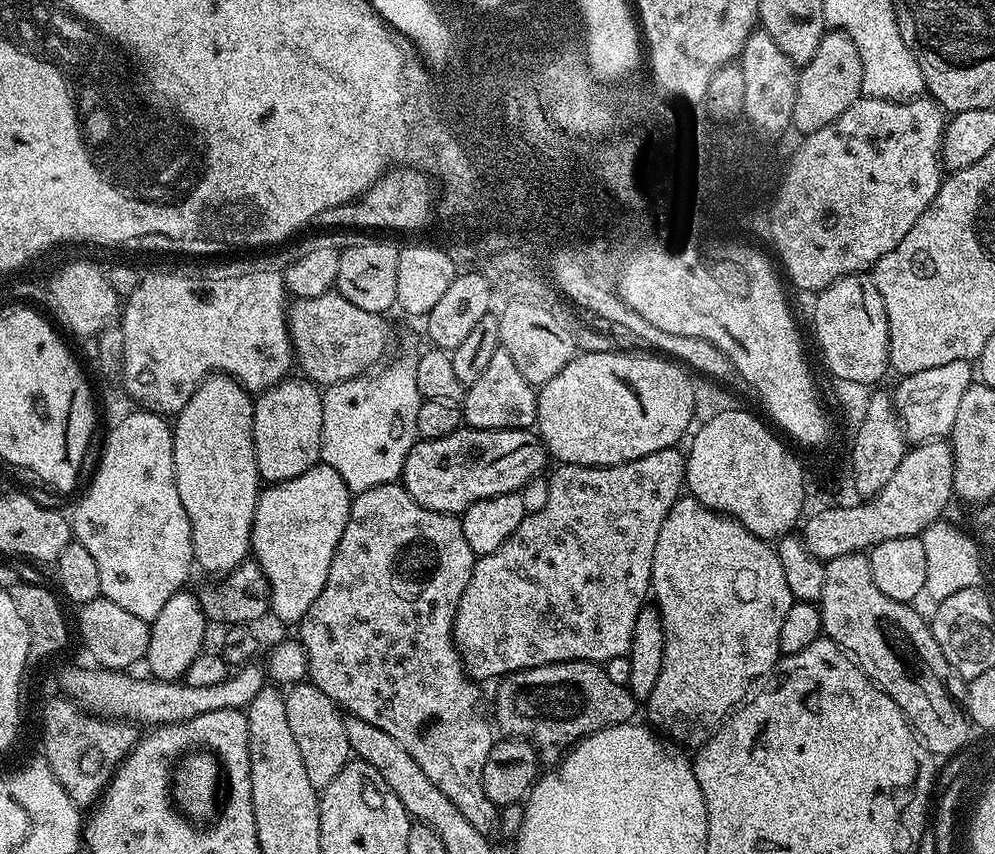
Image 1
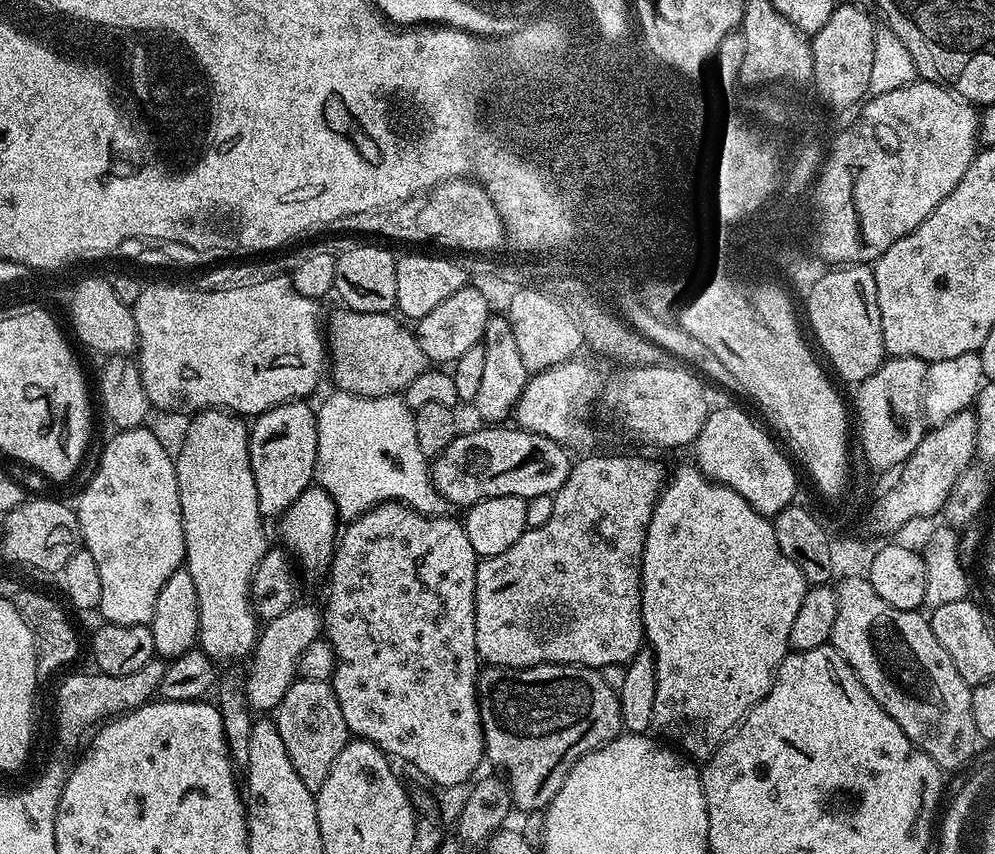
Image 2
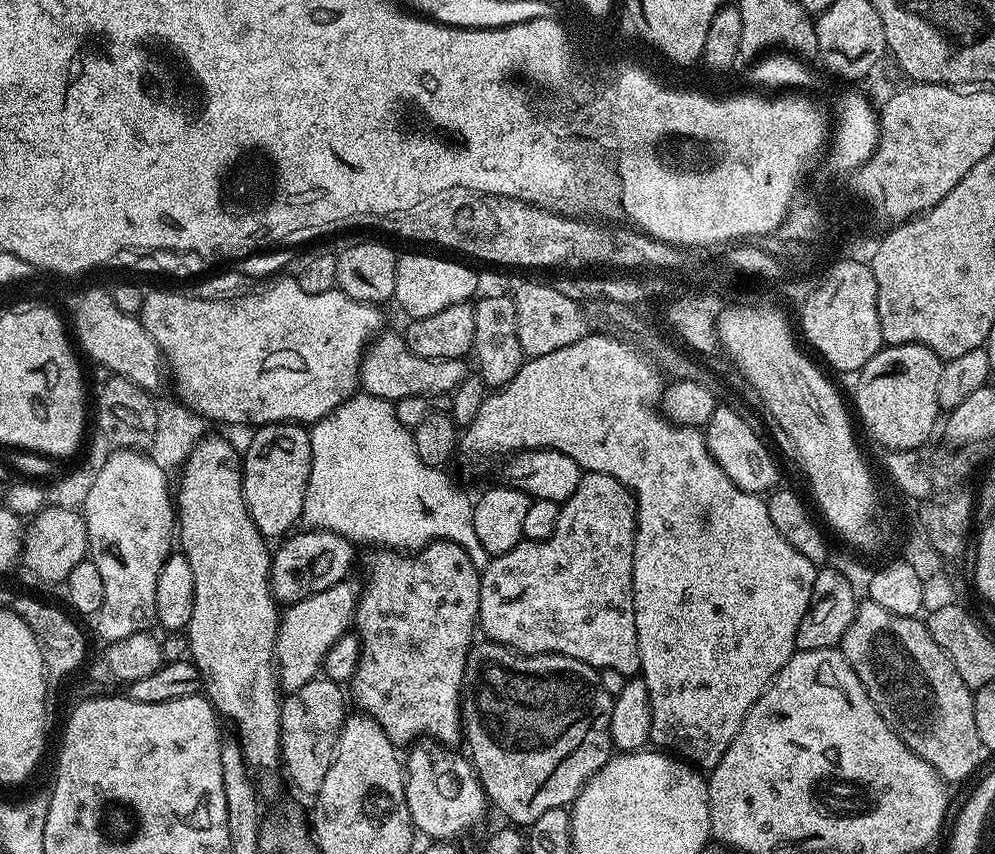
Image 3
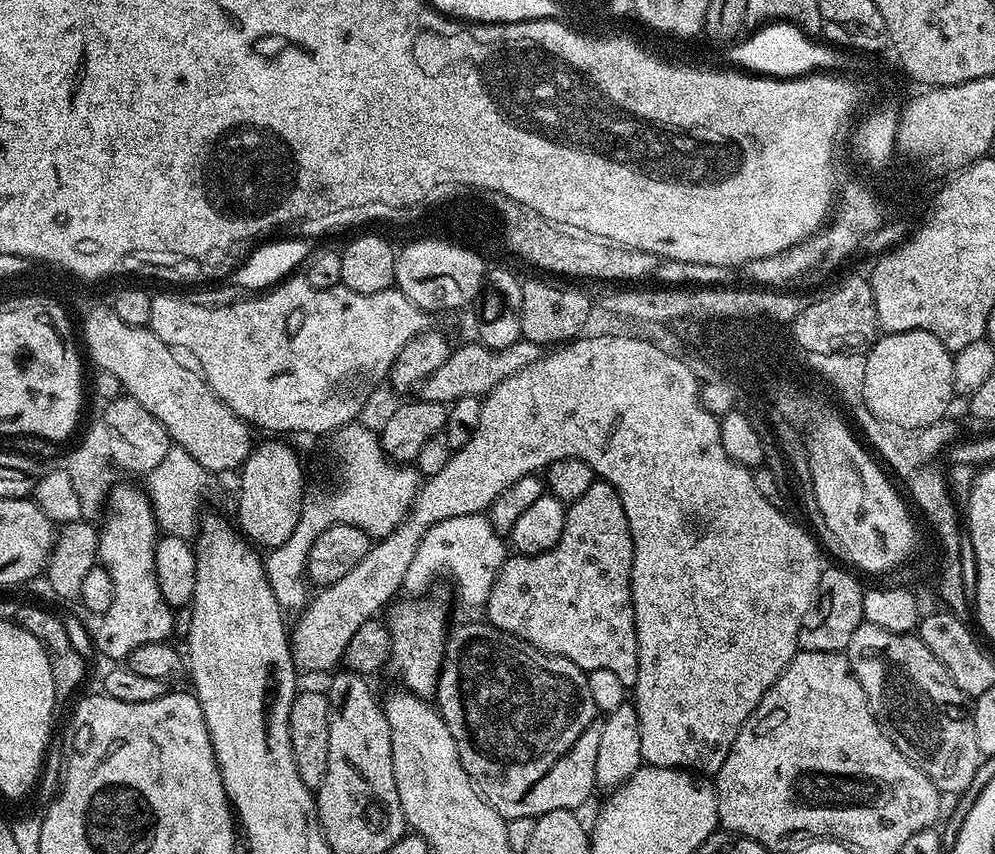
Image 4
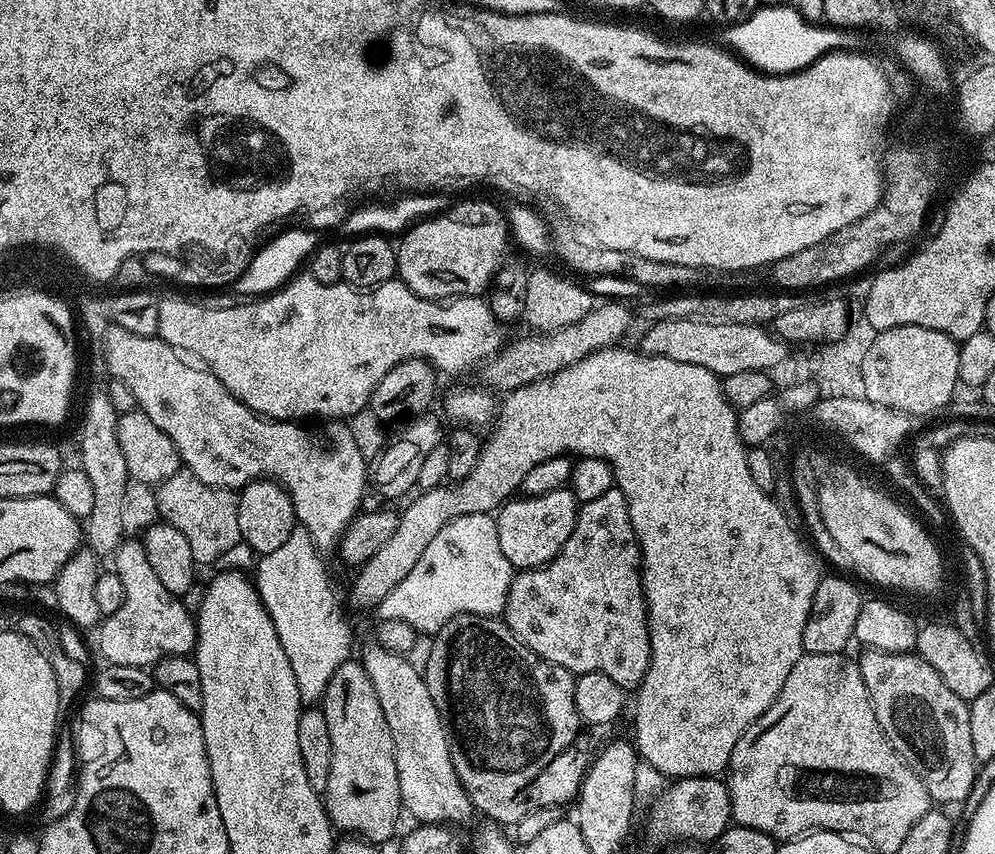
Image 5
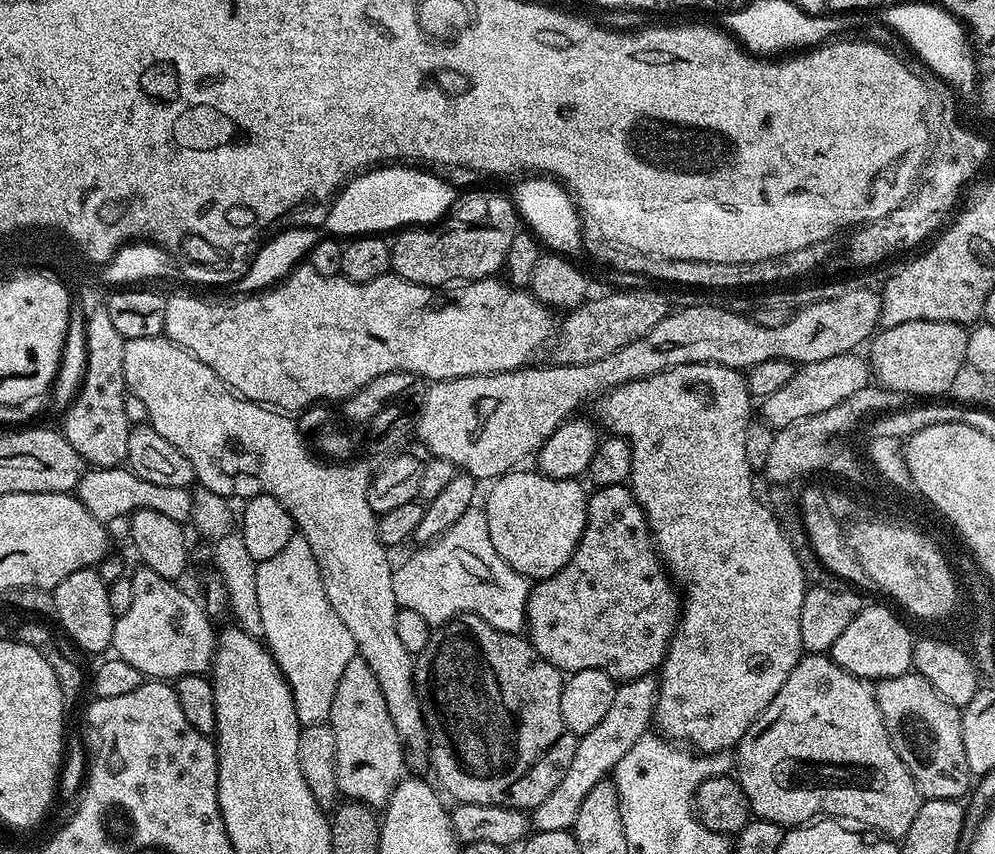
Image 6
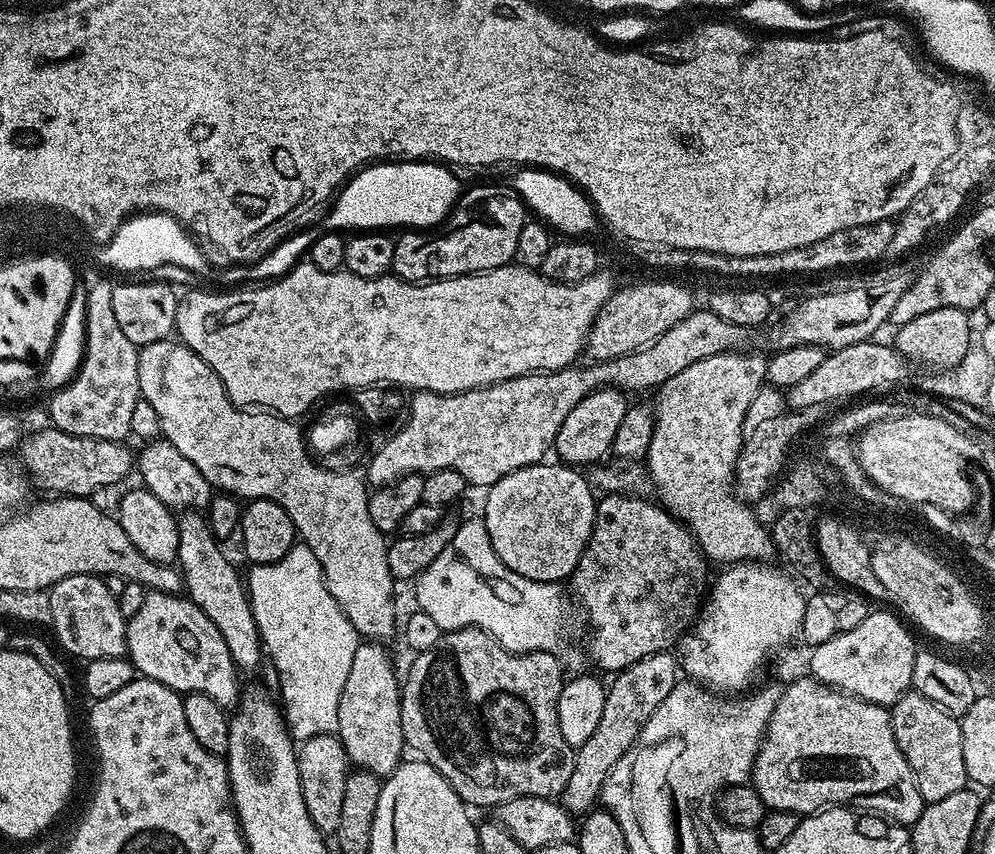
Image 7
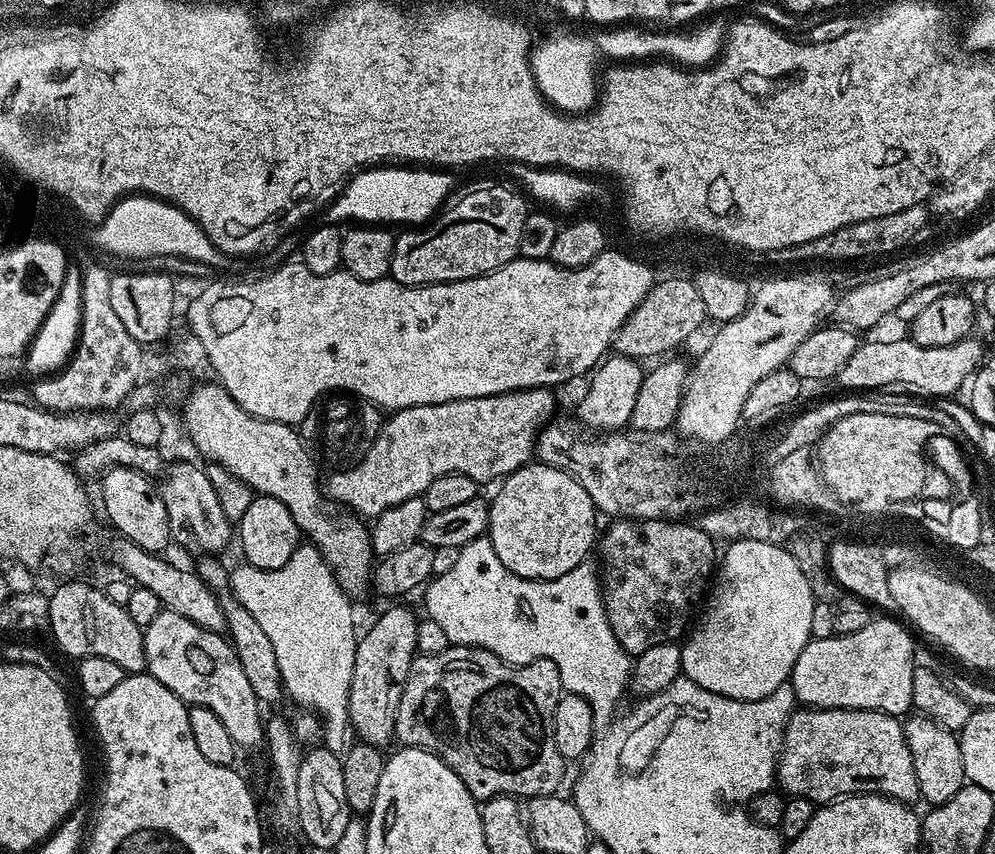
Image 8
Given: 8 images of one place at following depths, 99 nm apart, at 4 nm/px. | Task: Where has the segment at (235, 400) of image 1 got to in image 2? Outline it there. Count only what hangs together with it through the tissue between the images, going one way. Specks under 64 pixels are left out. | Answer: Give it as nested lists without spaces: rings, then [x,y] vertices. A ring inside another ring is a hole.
[[[205,408],[191,417],[185,441],[174,456],[178,502],[182,506],[184,564],[198,589],[198,644],[205,654],[217,662],[240,660],[243,656],[245,659],[258,641],[258,617],[252,595],[252,580],[256,577],[258,562],[270,547],[270,541],[264,533],[265,521],[258,506],[254,470],[250,470],[249,431],[249,425],[241,417],[225,412],[223,408]]]

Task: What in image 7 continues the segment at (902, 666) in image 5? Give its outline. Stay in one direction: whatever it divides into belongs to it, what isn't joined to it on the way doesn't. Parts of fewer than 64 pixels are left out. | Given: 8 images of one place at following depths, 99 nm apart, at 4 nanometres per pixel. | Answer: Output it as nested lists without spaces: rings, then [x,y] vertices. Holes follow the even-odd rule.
[[[915,690],[899,696],[891,705],[890,715],[894,738],[914,774],[925,804],[933,804],[969,787],[966,761],[962,759],[962,730],[957,717]]]

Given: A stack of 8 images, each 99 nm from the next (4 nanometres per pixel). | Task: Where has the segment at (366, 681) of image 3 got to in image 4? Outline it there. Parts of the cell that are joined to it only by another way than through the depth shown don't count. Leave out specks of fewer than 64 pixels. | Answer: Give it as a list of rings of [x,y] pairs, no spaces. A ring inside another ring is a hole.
[[[405,598],[400,605],[397,603],[391,609],[392,617],[387,617],[386,623],[392,635],[392,656],[390,668],[400,672],[400,680],[407,691],[416,696],[431,697],[436,690],[436,683],[440,677],[440,667],[444,661],[444,647],[448,641],[450,623],[448,624],[448,608],[440,600],[426,600],[428,598]]]

